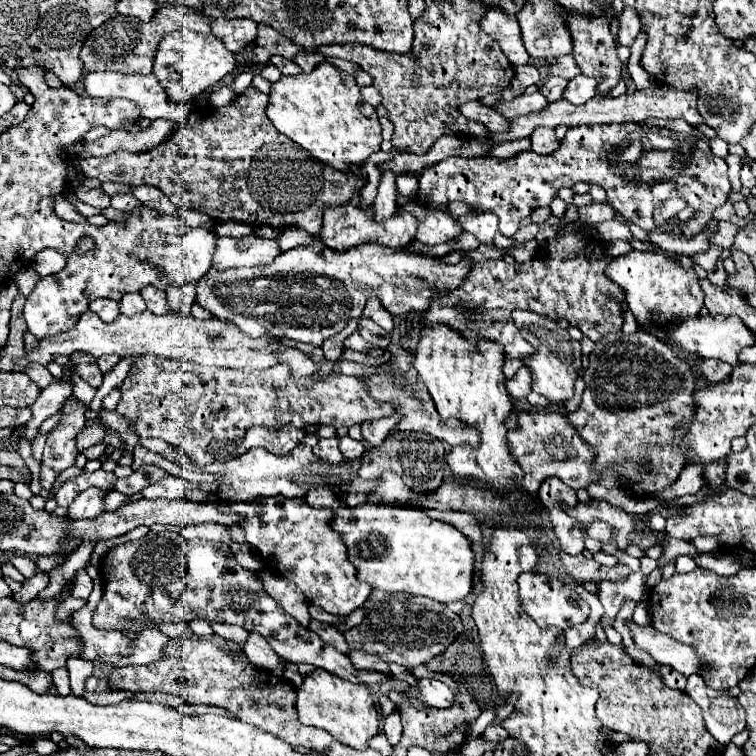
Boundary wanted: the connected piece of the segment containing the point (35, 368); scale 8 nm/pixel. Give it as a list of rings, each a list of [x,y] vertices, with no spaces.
[[[30,365],[30,369],[24,369],[26,373],[28,373],[28,377],[40,387],[40,389],[44,389],[44,387],[48,387],[50,383],[52,383],[52,375],[50,375],[50,371],[44,367],[44,365]]]

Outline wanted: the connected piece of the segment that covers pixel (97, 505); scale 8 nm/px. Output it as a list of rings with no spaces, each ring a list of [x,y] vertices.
[[[86,489],[82,493],[78,493],[76,501],[68,507],[68,517],[70,519],[92,519],[100,513],[104,513],[106,509],[106,493],[102,493],[100,489]]]

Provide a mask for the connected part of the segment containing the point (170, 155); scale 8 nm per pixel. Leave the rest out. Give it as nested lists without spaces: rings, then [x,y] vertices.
[[[248,87],[244,93],[226,107],[194,107],[186,121],[176,127],[176,131],[158,147],[146,153],[114,151],[106,157],[88,157],[80,159],[80,167],[86,177],[96,177],[100,181],[128,183],[132,187],[152,185],[158,187],[178,209],[192,209],[206,213],[214,221],[238,221],[252,227],[268,225],[276,231],[286,227],[298,227],[308,233],[322,231],[322,213],[330,207],[346,205],[354,193],[366,185],[356,173],[340,173],[330,165],[312,157],[306,149],[292,143],[270,125],[266,117],[266,105],[270,103],[268,95],[256,87]]]

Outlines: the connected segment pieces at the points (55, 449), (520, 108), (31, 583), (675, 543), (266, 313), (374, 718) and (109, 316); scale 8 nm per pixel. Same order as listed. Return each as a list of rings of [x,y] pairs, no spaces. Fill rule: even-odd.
[[[76,397],[66,401],[62,419],[48,435],[43,451],[42,463],[52,471],[64,471],[66,467],[74,465],[78,455],[74,437],[80,429],[84,429],[84,411],[84,405]]]
[[[522,93],[518,97],[514,97],[512,101],[498,101],[496,105],[492,105],[492,109],[500,115],[504,115],[506,119],[510,117],[518,117],[518,115],[526,115],[526,113],[532,113],[532,111],[538,111],[538,109],[544,109],[546,107],[546,97],[542,93]]]
[[[36,571],[30,579],[24,579],[22,581],[22,589],[18,591],[18,593],[14,593],[12,597],[16,599],[16,601],[32,601],[46,585],[48,585],[48,573],[44,573],[44,571]]]
[[[670,539],[670,541],[666,541],[664,553],[662,553],[662,557],[658,559],[658,567],[660,567],[660,569],[666,567],[668,563],[676,561],[678,555],[698,555],[698,551],[696,551],[696,547],[694,547],[692,543],[688,543],[688,541]]]
[[[372,243],[358,245],[354,249],[348,249],[346,253],[334,253],[334,249],[328,249],[326,245],[308,245],[308,247],[300,245],[280,253],[270,265],[240,267],[226,271],[210,269],[198,281],[196,301],[202,307],[206,307],[214,317],[224,321],[234,321],[234,325],[238,325],[238,329],[242,329],[242,333],[250,337],[262,337],[262,333],[270,333],[270,337],[284,335],[302,343],[322,345],[324,339],[340,333],[346,327],[348,319],[360,317],[370,297],[378,297],[390,315],[406,315],[412,311],[422,313],[428,309],[432,297],[440,297],[446,291],[460,287],[470,267],[472,267],[470,261],[462,261],[458,265],[446,265],[438,257],[424,257],[402,247],[392,249]]]
[[[316,669],[304,677],[298,687],[296,709],[300,723],[324,729],[336,741],[358,751],[364,751],[368,747],[368,739],[378,735],[380,729],[380,707],[374,703],[370,687],[366,683],[350,683],[324,669]]]
[[[96,299],[90,303],[90,311],[96,313],[102,321],[114,321],[120,311],[118,311],[118,303],[110,301],[110,299]]]

